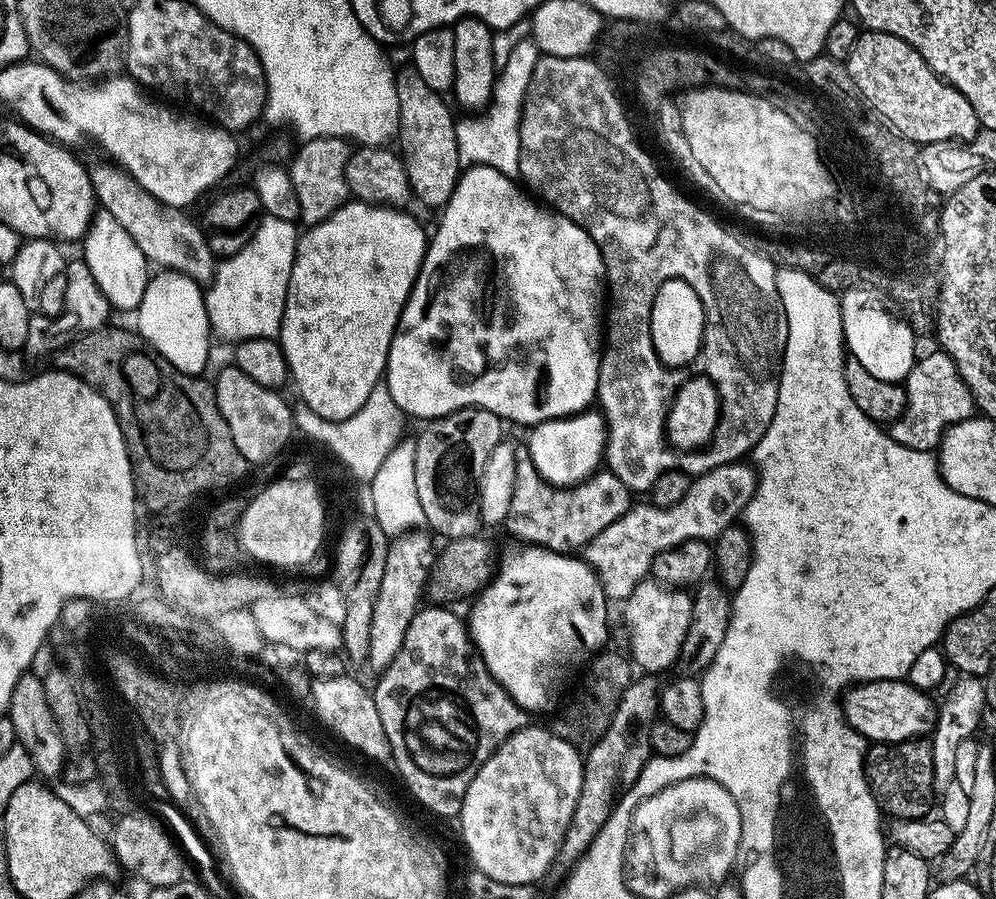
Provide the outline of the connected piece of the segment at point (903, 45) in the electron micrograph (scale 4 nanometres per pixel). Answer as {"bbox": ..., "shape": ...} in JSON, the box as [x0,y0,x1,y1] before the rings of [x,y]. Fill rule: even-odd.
{"bbox":[846,31,980,146],"shape":[[[861,31],[854,50],[850,50],[846,65],[854,86],[860,91],[859,99],[869,109],[877,111],[885,123],[917,146],[934,142],[971,142],[975,136],[980,135],[980,119],[978,114],[974,114],[974,106],[970,106],[965,96],[955,86],[943,80],[925,62],[922,54],[918,54],[918,50],[914,50],[902,38],[885,32]]]}

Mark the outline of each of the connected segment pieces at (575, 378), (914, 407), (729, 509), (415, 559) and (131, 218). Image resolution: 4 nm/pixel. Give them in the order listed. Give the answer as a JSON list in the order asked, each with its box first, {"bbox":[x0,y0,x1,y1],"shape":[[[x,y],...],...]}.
[{"bbox":[386,164,606,426],"shape":[[[480,164],[461,171],[454,194],[444,205],[442,215],[440,229],[431,233],[428,251],[424,253],[424,261],[412,283],[388,351],[386,383],[401,412],[405,417],[421,416],[421,421],[431,422],[438,416],[449,416],[459,408],[485,408],[499,416],[501,421],[513,420],[516,424],[535,426],[543,420],[561,420],[563,416],[575,416],[585,411],[591,405],[588,403],[596,400],[602,353],[602,313],[606,308],[603,258],[594,238],[590,238],[587,230],[578,227],[570,218],[553,214],[547,207],[541,206],[515,179]]]},{"bbox":[891,350,977,452],"shape":[[[942,350],[928,352],[919,357],[910,374],[902,381],[906,398],[904,413],[892,421],[891,435],[902,446],[910,446],[910,450],[932,452],[939,449],[944,433],[958,422],[973,419],[977,411],[976,400],[966,382],[958,374],[958,366]]]},{"bbox":[582,463,757,602],"shape":[[[727,463],[697,475],[689,483],[686,498],[674,506],[658,508],[651,502],[633,503],[626,515],[610,522],[602,534],[584,545],[582,559],[596,571],[609,601],[623,602],[637,586],[644,583],[656,556],[691,540],[715,541],[722,530],[733,527],[756,493],[757,479],[751,463]]]},{"bbox":[367,530,434,674],"shape":[[[413,530],[397,536],[388,545],[386,558],[386,574],[382,574],[382,586],[378,586],[378,598],[374,602],[374,618],[370,622],[370,650],[367,667],[373,668],[376,674],[385,672],[394,662],[394,654],[402,646],[402,638],[406,638],[414,614],[421,607],[422,593],[430,575],[429,568],[434,560],[431,535],[423,536],[423,531]]]},{"bbox":[90,163,218,284],"shape":[[[107,163],[91,165],[90,168],[92,188],[96,191],[99,207],[122,222],[126,234],[138,242],[138,250],[142,250],[149,265],[181,272],[200,284],[211,283],[218,260],[210,250],[201,225],[197,221],[195,224],[184,208],[166,205],[150,195],[123,167]]]}]

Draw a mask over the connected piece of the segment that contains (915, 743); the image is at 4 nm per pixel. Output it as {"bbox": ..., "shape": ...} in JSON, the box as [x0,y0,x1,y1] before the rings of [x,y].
{"bbox":[864,738,934,820],"shape":[[[917,738],[914,740],[903,740],[897,744],[872,744],[864,753],[864,773],[866,774],[866,782],[870,786],[872,796],[880,805],[885,813],[889,812],[889,817],[897,820],[922,820],[929,815],[928,807],[934,804],[934,758],[932,757],[932,745],[927,739]]]}

